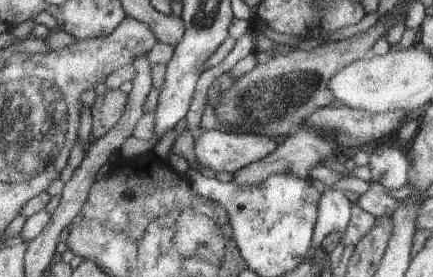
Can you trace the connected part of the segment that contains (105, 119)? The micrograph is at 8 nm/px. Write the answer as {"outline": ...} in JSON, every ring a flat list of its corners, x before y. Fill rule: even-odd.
{"outline":[[120,88,107,90,90,103,92,110,92,135,97,139,117,125,125,111,128,94]]}

